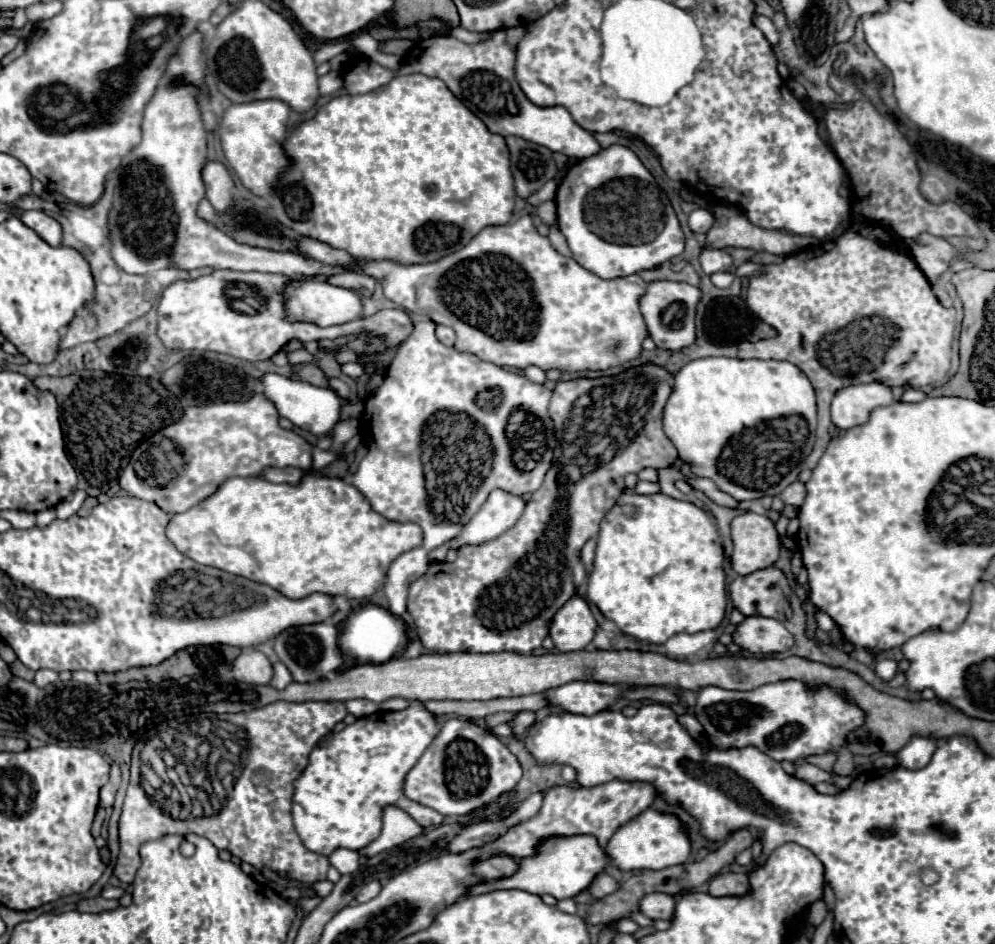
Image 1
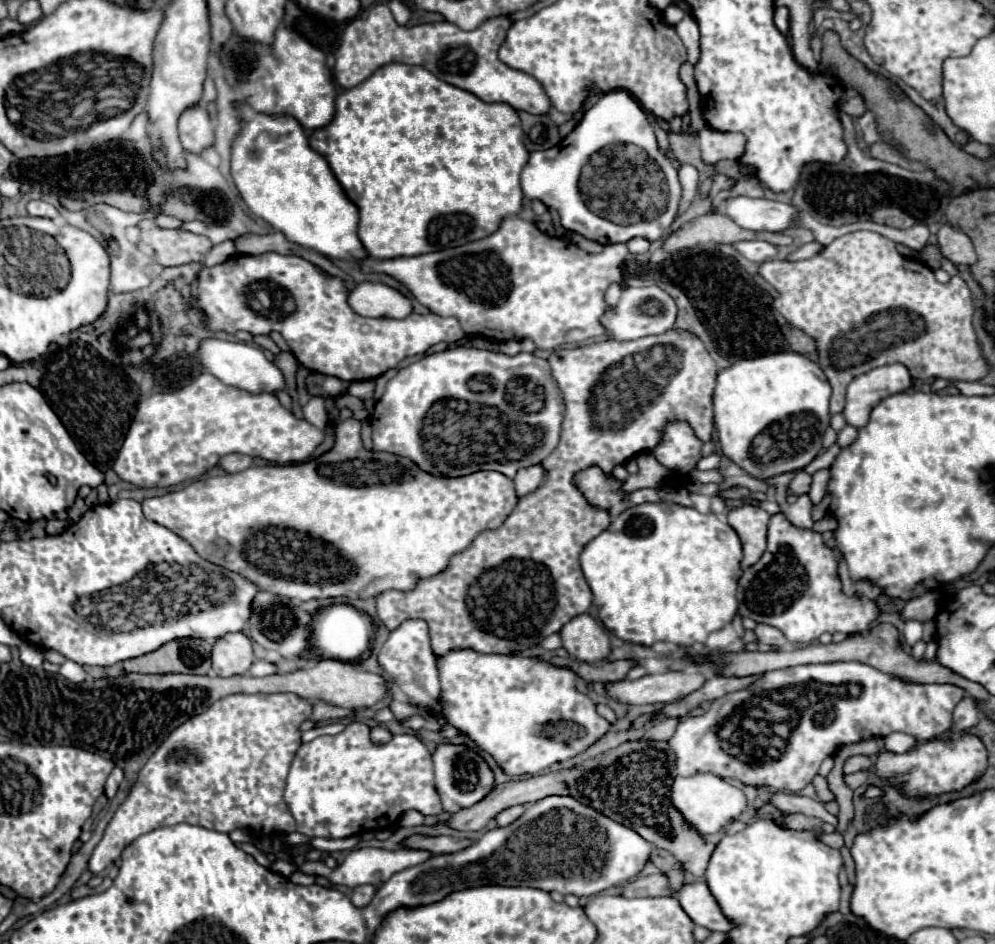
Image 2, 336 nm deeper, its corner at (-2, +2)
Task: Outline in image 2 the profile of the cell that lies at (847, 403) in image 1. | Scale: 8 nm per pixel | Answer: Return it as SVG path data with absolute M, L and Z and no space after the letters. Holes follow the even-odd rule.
M903 364L881 366L861 374L847 386L843 416L847 424L861 428L869 422L873 406L897 392L905 392L911 386L911 374Z

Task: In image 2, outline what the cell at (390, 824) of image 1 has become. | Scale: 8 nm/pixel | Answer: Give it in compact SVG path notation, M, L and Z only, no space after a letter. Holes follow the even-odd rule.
M415 810L405 812L401 816L401 820L399 820L399 826L421 826L421 824L423 824L423 816L419 812L415 812Z

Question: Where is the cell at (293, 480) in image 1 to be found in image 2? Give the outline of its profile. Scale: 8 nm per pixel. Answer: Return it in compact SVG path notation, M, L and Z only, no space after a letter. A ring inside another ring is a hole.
M227 454L219 460L219 468L223 468L225 472L241 472L241 470L247 470L251 464L253 464L253 458L243 454Z

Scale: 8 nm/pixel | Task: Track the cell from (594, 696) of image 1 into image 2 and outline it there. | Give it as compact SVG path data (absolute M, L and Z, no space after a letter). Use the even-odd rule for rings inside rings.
M667 672L667 674L649 674L639 680L617 680L607 682L607 696L619 704L671 704L685 698L687 694L701 688L705 682L703 674L687 672Z

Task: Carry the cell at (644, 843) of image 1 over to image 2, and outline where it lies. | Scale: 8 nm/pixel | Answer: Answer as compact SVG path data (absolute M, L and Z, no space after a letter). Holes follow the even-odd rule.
M695 774L689 778L677 776L671 786L671 802L681 812L685 822L689 822L689 826L693 826L701 836L723 830L725 824L737 820L739 814L747 808L745 794L715 774Z

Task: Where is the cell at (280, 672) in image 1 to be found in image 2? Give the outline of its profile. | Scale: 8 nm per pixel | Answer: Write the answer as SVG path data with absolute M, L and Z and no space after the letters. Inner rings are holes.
M257 660L249 670L251 676L269 676L275 672L277 672L277 666L273 662L267 662L267 660Z

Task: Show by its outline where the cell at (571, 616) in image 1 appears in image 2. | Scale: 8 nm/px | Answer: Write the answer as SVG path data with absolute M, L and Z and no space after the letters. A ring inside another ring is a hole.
M579 614L571 622L567 622L559 634L569 656L581 662L603 660L611 650L605 626L589 614Z

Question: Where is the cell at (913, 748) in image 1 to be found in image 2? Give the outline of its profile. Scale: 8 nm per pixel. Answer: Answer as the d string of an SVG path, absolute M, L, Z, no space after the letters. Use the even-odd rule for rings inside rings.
M965 696L953 710L953 732L967 732L977 724L977 720L979 720L979 710L975 702L969 696Z

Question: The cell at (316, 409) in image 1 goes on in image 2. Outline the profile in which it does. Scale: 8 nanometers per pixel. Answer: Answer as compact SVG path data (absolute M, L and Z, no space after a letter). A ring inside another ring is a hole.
M203 340L199 346L199 358L203 362L205 372L213 374L215 378L219 378L221 382L225 382L227 386L237 386L239 390L245 390L249 394L277 394L281 390L285 390L285 376L283 372L275 366L275 362L271 362L263 350L259 346L249 346L245 342L225 342L225 340Z

